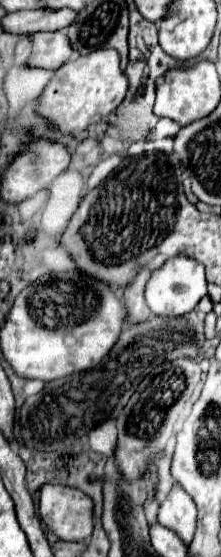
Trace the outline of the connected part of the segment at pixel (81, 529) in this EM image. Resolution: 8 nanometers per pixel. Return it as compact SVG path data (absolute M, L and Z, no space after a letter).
M45 485L39 503L41 521L65 541L85 541L93 533L93 501L65 485Z

